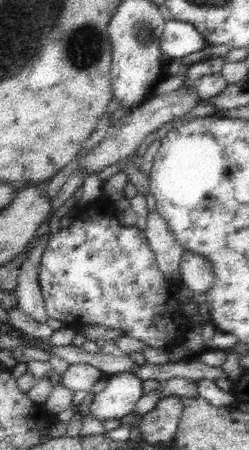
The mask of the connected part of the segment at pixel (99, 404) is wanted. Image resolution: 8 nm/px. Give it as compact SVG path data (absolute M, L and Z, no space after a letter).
M130 372L109 375L106 386L96 395L89 412L98 420L126 418L134 410L134 405L145 395L143 381Z

